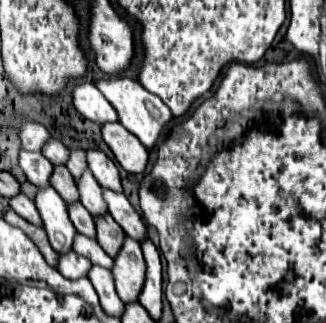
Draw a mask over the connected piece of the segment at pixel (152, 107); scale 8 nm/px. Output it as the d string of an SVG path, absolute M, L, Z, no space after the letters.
M107 77L107 79L99 79L95 81L95 87L103 93L103 97L115 107L117 115L119 115L119 121L121 125L131 131L135 137L141 139L141 143L151 149L155 145L155 141L159 139L163 127L167 125L167 121L171 119L171 111L165 107L165 103L149 93L145 87L141 87L137 81L129 79L129 77Z

